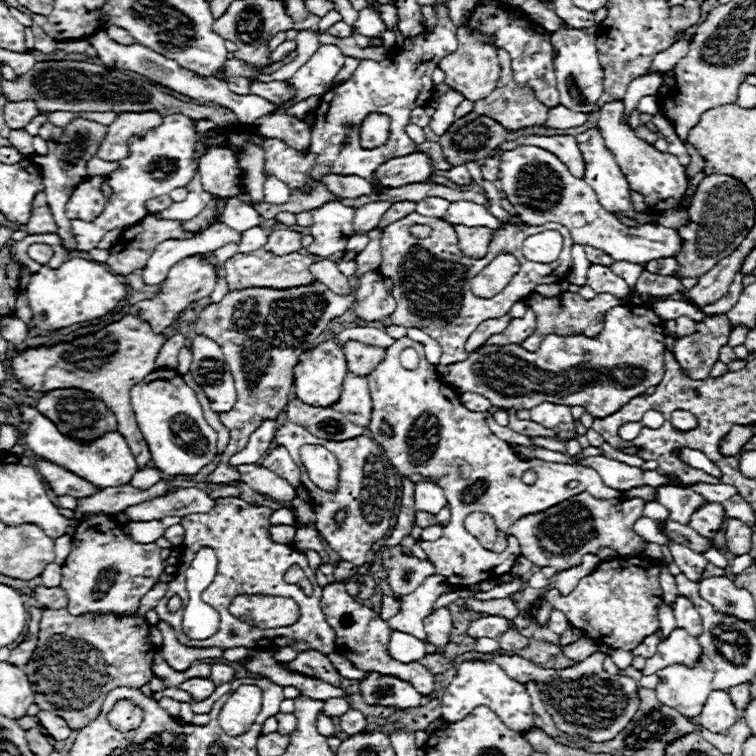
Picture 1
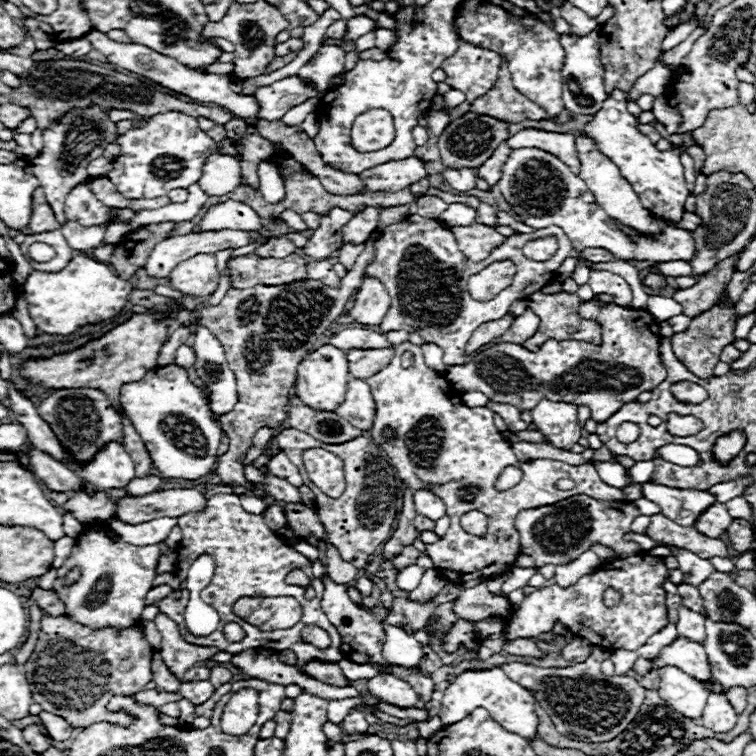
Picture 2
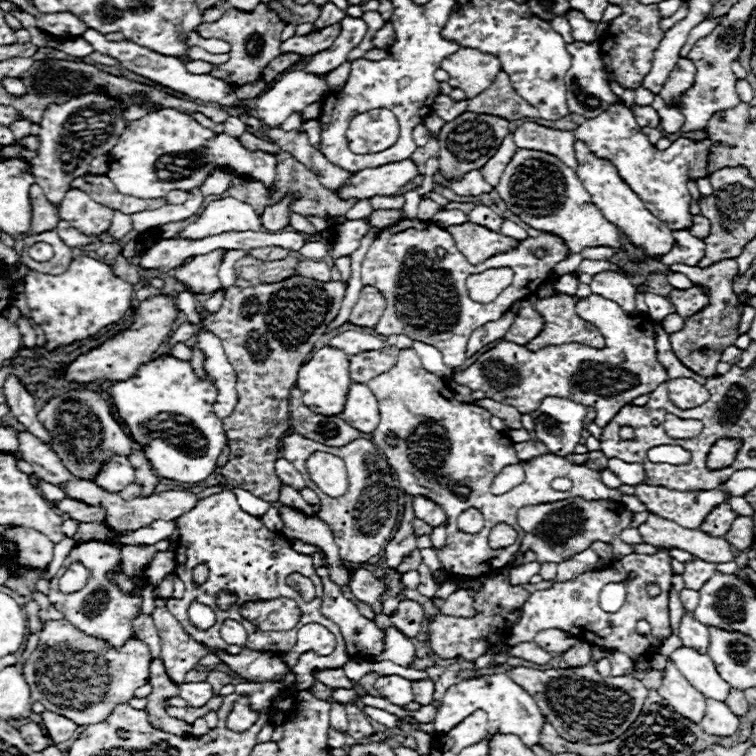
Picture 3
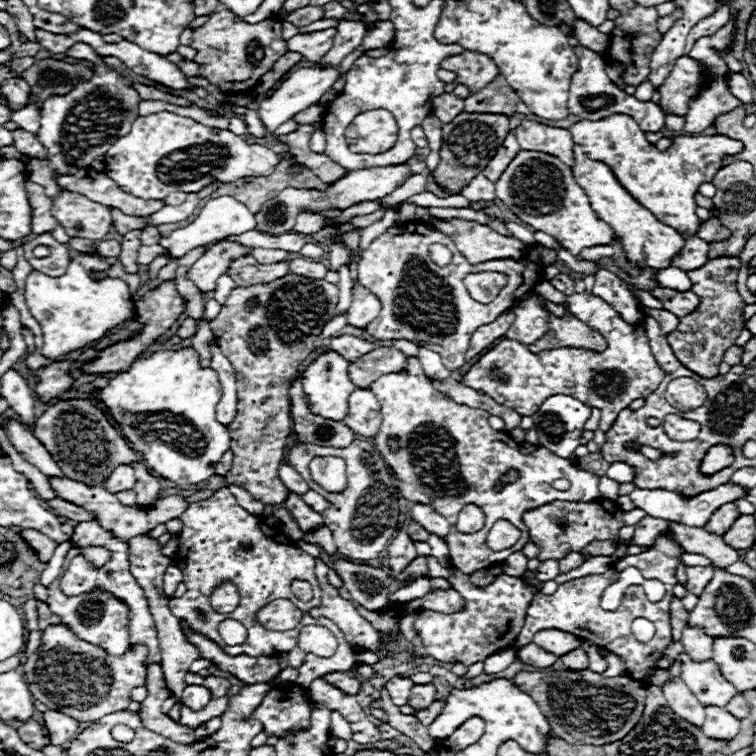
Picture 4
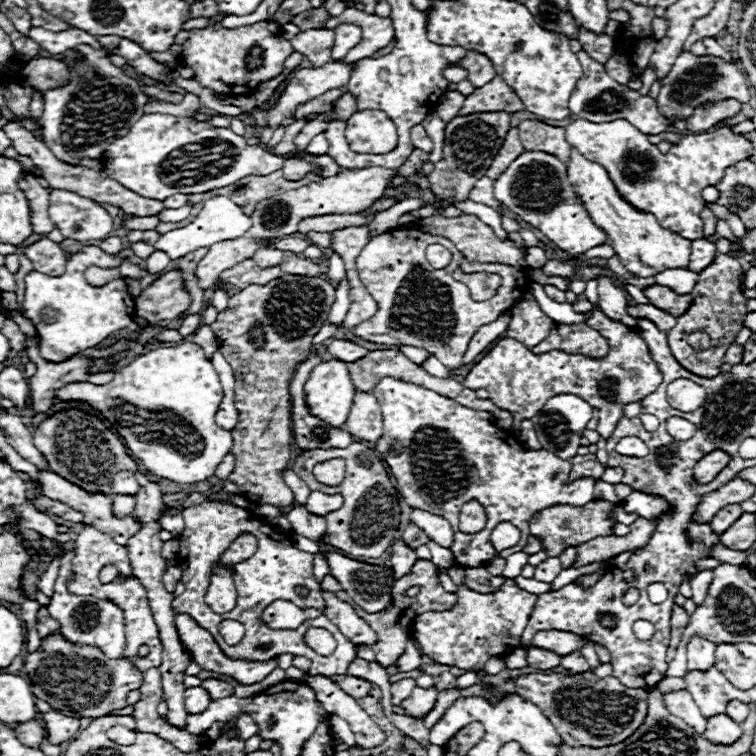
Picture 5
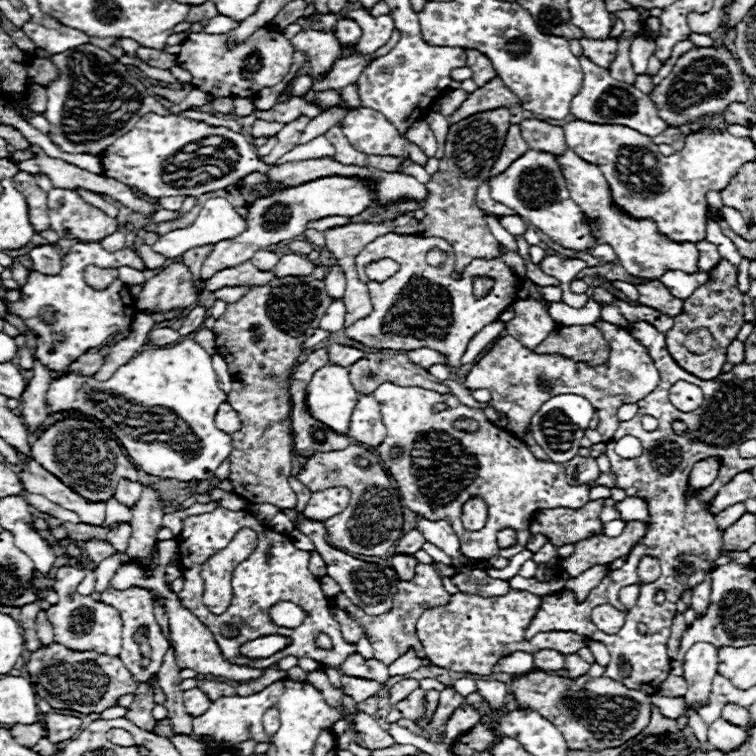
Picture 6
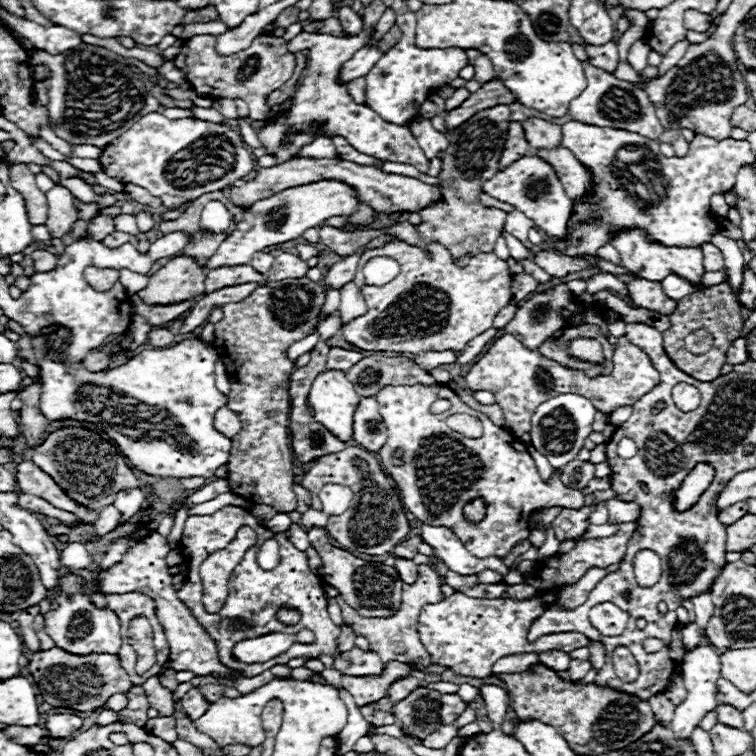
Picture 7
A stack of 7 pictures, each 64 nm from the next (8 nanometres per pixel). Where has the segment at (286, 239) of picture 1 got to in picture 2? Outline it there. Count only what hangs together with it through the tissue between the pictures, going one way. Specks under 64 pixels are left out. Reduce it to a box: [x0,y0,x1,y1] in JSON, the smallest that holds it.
[254,238,296,258]

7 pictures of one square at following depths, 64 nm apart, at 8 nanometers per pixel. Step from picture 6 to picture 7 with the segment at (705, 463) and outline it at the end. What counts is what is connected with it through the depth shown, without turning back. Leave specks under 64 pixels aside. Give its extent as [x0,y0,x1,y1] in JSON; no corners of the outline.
[674,464,714,512]

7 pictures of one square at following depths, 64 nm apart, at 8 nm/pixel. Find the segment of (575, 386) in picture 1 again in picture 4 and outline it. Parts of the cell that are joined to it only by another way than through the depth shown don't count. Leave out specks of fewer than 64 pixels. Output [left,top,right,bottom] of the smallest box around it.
[462,280,664,432]

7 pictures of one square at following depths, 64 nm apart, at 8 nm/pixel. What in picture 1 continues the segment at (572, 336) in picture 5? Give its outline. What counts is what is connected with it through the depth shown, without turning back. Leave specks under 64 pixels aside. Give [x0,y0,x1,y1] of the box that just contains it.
[522,292,622,350]

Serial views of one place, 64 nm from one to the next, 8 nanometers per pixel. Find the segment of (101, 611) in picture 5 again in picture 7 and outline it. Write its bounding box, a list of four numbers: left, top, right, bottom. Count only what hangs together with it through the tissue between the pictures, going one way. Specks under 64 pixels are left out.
[44,576,122,656]

